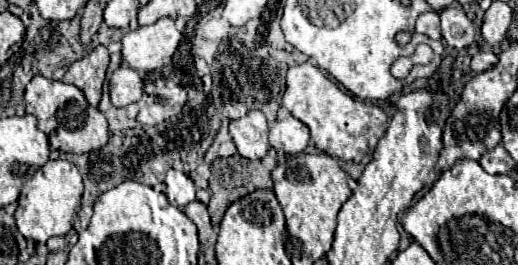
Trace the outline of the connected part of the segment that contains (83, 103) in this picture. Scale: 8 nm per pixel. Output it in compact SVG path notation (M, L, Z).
M37 74L25 88L25 104L27 114L37 118L37 128L49 136L51 148L55 150L63 150L67 154L83 154L99 150L107 144L109 134L105 116L97 108L89 106L83 92L73 84L49 80Z

